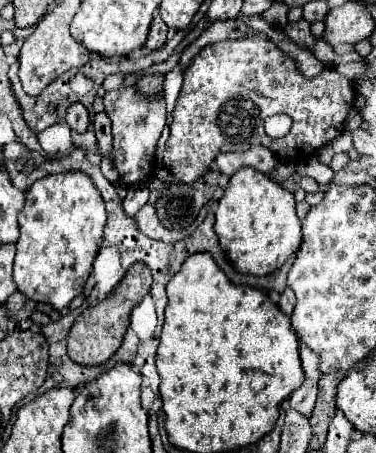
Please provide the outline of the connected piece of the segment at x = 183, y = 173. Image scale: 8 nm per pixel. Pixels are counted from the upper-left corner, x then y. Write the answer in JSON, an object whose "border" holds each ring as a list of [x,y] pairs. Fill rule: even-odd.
{"border":[[[244,36],[240,40],[226,40],[202,48],[202,52],[192,60],[184,72],[184,84],[180,98],[174,108],[174,118],[170,124],[170,138],[164,152],[164,164],[170,168],[178,182],[192,184],[204,176],[220,152],[248,150],[250,146],[266,146],[276,158],[282,160],[306,160],[314,156],[322,146],[332,142],[344,132],[346,118],[354,106],[354,88],[348,78],[338,74],[332,66],[326,66],[324,72],[316,78],[306,78],[298,72],[294,60],[284,54],[270,38]],[[274,114],[290,114],[294,120],[292,130],[284,138],[270,138],[264,132],[264,120]]]}

